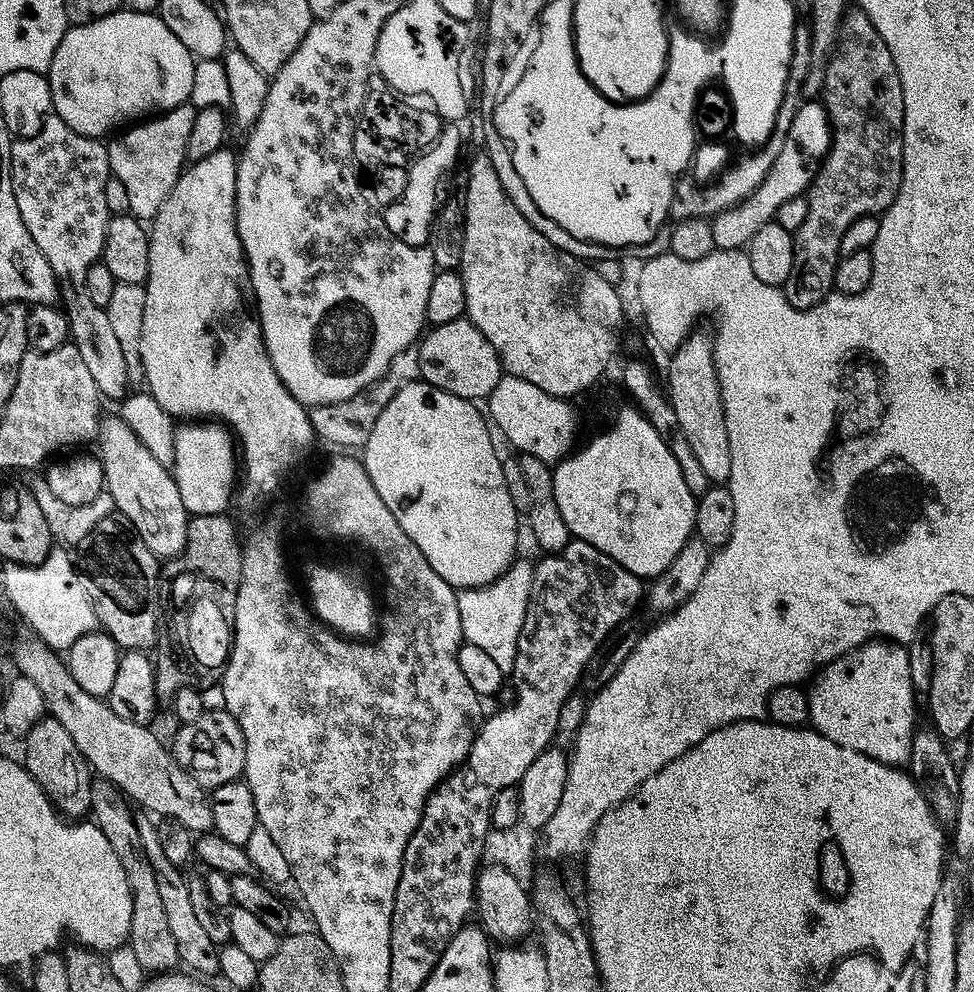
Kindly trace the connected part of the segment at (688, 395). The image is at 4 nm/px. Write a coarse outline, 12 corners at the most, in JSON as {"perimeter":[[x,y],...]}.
{"perimeter":[[713,337],[671,353],[666,400],[706,478],[727,485],[730,434]]}

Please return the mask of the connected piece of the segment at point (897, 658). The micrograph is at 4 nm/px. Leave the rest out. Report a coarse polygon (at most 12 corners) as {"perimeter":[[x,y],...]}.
{"perimeter":[[877,638],[825,664],[813,731],[907,765],[918,726],[905,645]]}

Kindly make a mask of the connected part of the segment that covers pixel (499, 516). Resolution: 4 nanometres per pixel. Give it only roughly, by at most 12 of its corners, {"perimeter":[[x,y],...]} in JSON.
{"perimeter":[[423,379],[362,447],[378,498],[457,590],[518,556],[489,421]]}

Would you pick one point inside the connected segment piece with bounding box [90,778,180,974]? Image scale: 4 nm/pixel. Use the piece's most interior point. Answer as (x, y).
(151, 944)

